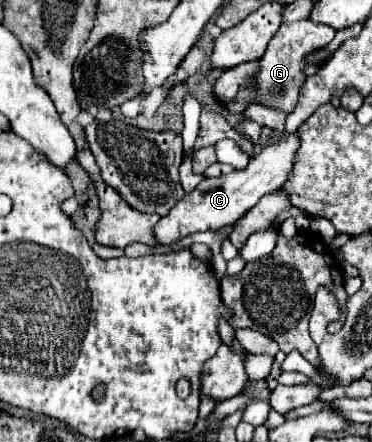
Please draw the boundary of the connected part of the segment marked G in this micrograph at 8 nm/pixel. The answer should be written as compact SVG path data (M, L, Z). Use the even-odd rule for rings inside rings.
M307 19L293 21L291 25L281 25L281 29L269 41L265 55L259 59L259 67L255 73L255 97L253 97L255 101L253 103L269 107L269 109L279 109L285 115L289 115L295 109L299 91L307 79L307 75L303 73L307 65L307 57L313 51L323 49L333 37L335 37L335 31L327 29L327 25L315 25L313 21L307 21Z

